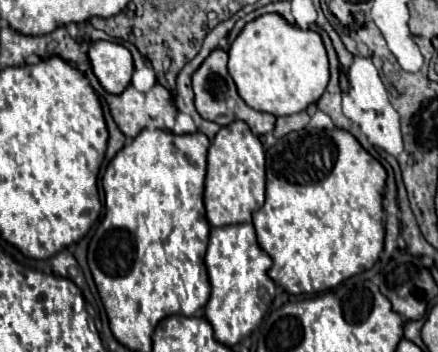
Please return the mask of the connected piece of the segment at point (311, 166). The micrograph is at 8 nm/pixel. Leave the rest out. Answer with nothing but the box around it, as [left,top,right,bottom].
[254,129,386,293]

